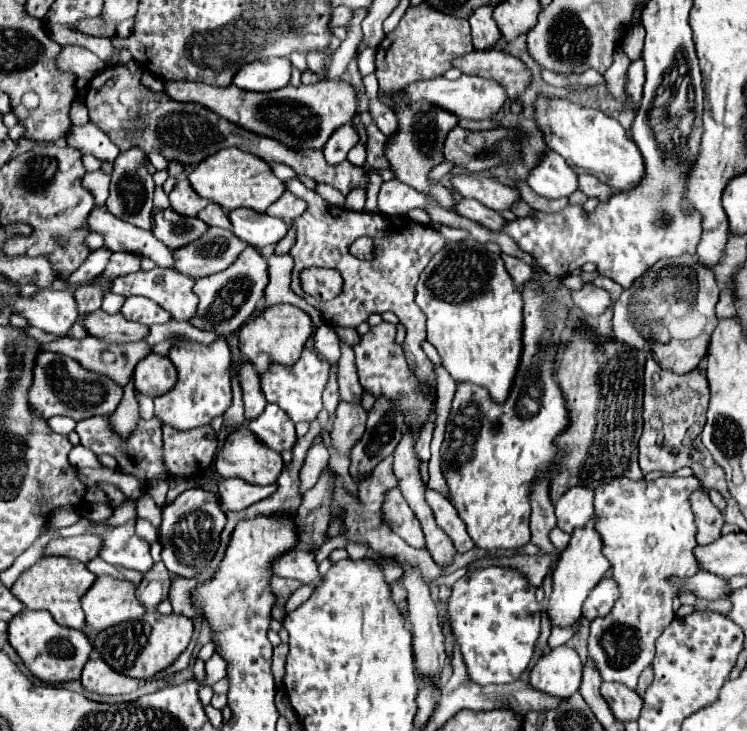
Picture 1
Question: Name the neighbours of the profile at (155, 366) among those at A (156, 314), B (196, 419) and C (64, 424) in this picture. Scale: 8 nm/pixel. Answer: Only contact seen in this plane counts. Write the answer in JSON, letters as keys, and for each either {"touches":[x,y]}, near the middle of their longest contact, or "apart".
{"A":"apart","B":{"touches":[177,377]},"C":"apart"}

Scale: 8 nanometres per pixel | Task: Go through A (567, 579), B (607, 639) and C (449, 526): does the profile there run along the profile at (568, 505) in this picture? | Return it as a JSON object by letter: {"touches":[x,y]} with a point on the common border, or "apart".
{"A":{"touches":[582,526]},"B":{"touches":[593,501]},"C":"apart"}

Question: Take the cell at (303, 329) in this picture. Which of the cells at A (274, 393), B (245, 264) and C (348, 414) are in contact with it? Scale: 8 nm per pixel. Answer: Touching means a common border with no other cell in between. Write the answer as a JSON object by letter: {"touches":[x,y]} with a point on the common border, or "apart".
{"A":{"touches":[283,363]},"B":{"touches":[246,320]},"C":"apart"}

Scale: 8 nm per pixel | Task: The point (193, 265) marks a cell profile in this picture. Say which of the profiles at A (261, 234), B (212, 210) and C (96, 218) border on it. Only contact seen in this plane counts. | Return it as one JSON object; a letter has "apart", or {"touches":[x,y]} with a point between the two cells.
{"A":{"touches":[238,237]},"B":{"touches":[220,227]},"C":{"touches":[173,259]}}

